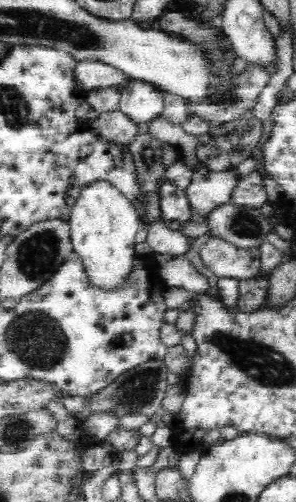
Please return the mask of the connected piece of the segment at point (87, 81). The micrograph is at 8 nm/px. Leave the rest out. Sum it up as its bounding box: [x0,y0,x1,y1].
[75,60,130,93]

